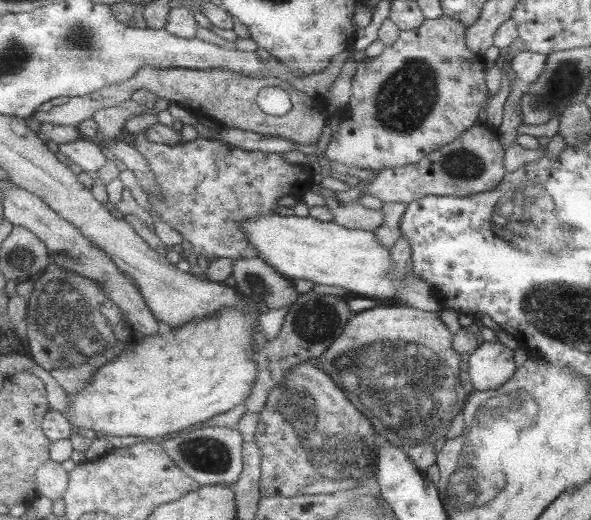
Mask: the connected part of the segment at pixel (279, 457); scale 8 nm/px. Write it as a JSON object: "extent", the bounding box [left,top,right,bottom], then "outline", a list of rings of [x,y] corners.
{"extent":[255,362,382,497],"outline":[[[311,362],[297,365],[284,383],[269,397],[267,408],[261,412],[255,439],[263,452],[262,490],[264,496],[299,497],[307,494],[336,494],[342,491],[366,490],[382,495],[378,479],[380,437],[369,417],[365,417],[353,403],[346,389],[335,378]]]}

